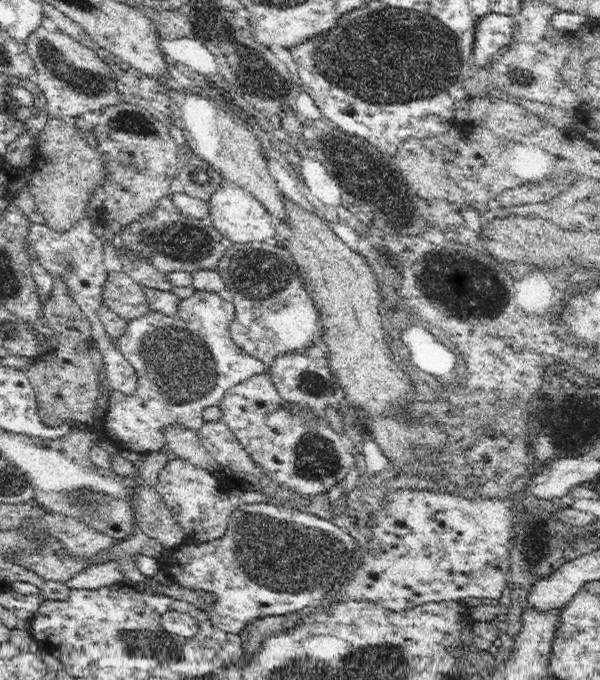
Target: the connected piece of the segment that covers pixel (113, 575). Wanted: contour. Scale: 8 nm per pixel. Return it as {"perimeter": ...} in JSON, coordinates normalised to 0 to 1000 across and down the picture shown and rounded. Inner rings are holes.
{"perimeter":[[[177,828],[145,835],[133,844],[127,843],[127,847],[113,853],[108,862],[117,868],[163,868],[173,862],[205,857],[208,851],[193,828]]]}

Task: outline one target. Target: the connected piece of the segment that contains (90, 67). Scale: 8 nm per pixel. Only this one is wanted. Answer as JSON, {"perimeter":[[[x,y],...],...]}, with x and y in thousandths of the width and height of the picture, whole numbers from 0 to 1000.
{"perimeter":[[[70,38],[55,41],[50,53],[42,59],[42,68],[48,81],[58,91],[58,116],[70,131],[72,141],[78,156],[87,159],[90,171],[127,171],[140,165],[165,165],[177,160],[177,156],[195,153],[203,147],[202,137],[193,131],[188,109],[185,103],[153,74],[140,68],[137,63],[123,59],[113,51],[98,46],[82,47]]]}

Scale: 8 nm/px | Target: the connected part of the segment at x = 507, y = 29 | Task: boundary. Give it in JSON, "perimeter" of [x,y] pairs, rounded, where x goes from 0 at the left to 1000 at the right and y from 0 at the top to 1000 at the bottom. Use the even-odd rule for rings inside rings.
{"perimeter":[[[817,19],[803,21],[790,35],[790,62],[788,62],[788,94],[790,99],[803,99],[818,91],[823,79],[832,79],[840,69],[853,59],[855,43],[860,28],[842,21]]]}

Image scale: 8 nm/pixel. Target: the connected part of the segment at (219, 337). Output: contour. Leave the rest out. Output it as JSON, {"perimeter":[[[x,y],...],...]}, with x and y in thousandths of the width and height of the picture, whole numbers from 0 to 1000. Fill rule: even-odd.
{"perimeter":[[[325,428],[297,447],[293,465],[277,465],[263,456],[252,456],[240,468],[215,474],[205,494],[197,499],[195,515],[222,540],[227,550],[227,571],[220,579],[190,575],[182,579],[182,593],[173,616],[173,641],[197,659],[230,669],[262,662],[278,653],[277,632],[298,626],[305,632],[330,635],[338,625],[337,606],[347,597],[363,596],[377,575],[403,565],[427,550],[445,549],[443,535],[407,516],[387,497],[387,476],[393,471],[390,444],[370,441],[363,432]]]}

